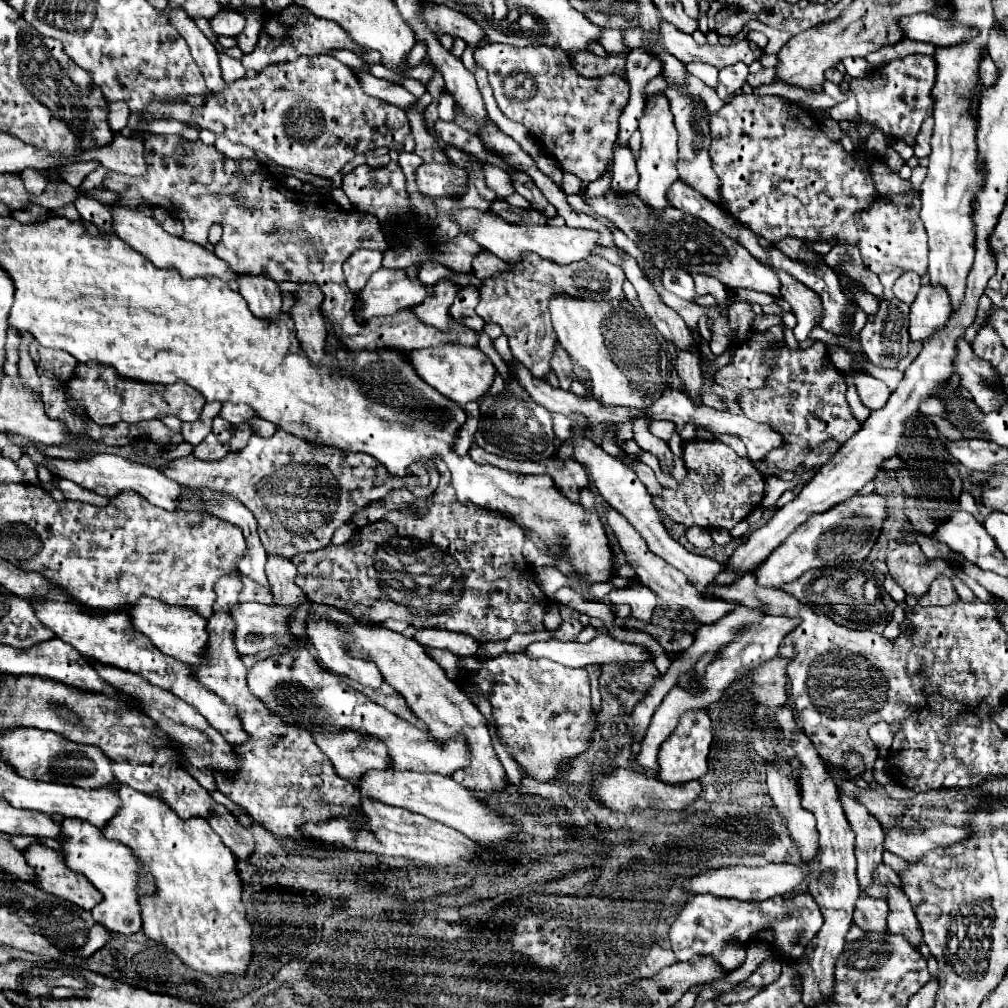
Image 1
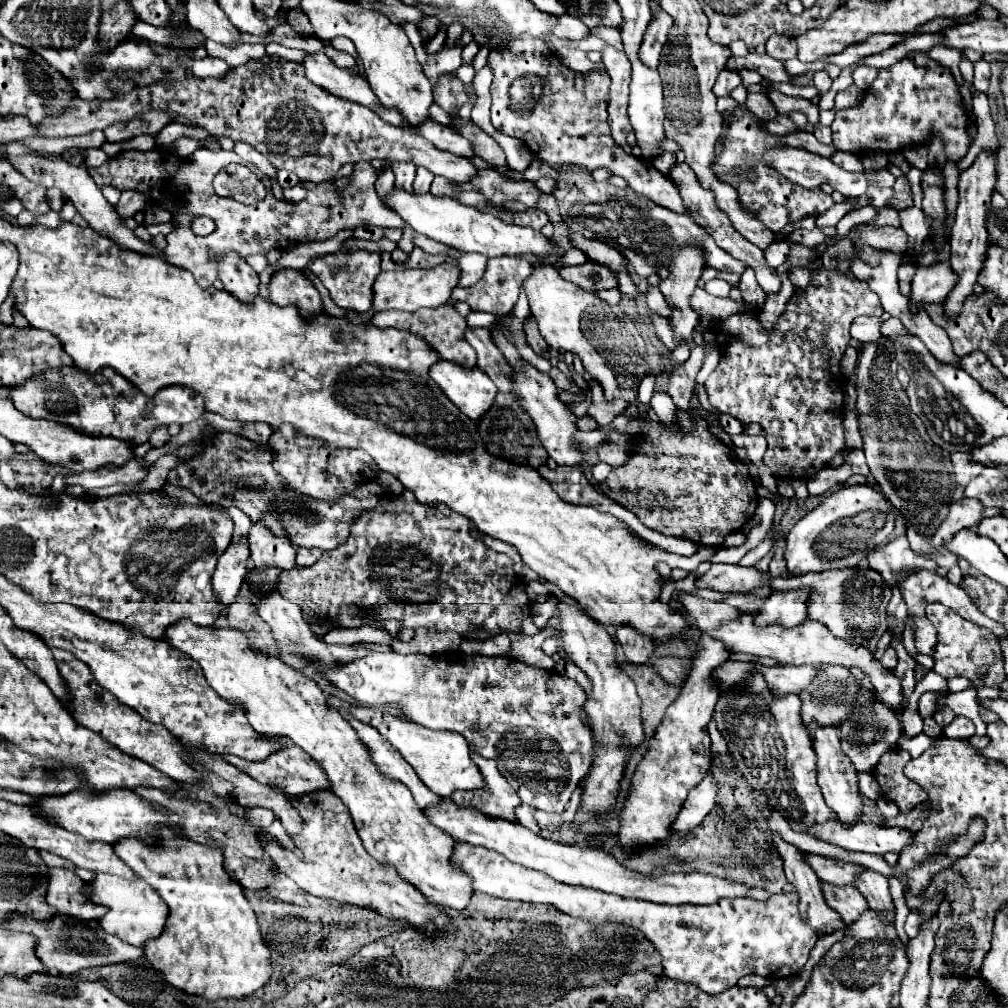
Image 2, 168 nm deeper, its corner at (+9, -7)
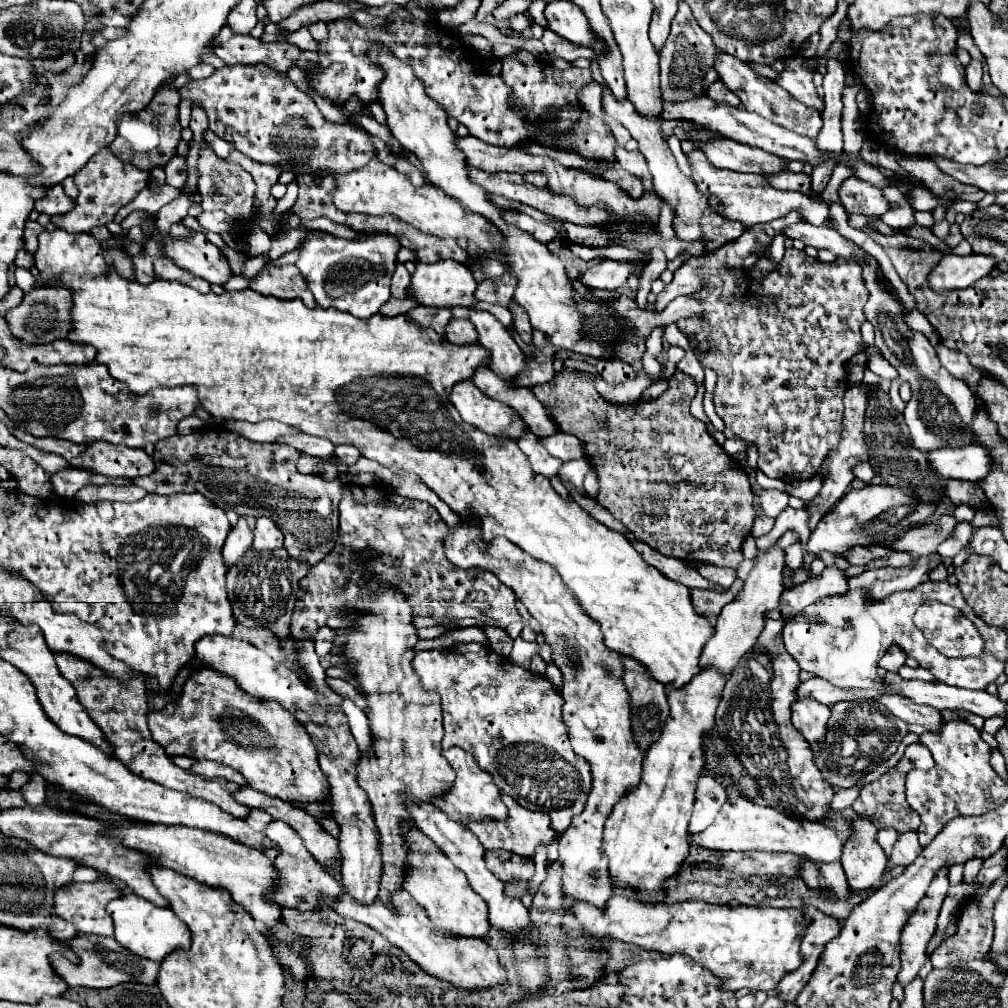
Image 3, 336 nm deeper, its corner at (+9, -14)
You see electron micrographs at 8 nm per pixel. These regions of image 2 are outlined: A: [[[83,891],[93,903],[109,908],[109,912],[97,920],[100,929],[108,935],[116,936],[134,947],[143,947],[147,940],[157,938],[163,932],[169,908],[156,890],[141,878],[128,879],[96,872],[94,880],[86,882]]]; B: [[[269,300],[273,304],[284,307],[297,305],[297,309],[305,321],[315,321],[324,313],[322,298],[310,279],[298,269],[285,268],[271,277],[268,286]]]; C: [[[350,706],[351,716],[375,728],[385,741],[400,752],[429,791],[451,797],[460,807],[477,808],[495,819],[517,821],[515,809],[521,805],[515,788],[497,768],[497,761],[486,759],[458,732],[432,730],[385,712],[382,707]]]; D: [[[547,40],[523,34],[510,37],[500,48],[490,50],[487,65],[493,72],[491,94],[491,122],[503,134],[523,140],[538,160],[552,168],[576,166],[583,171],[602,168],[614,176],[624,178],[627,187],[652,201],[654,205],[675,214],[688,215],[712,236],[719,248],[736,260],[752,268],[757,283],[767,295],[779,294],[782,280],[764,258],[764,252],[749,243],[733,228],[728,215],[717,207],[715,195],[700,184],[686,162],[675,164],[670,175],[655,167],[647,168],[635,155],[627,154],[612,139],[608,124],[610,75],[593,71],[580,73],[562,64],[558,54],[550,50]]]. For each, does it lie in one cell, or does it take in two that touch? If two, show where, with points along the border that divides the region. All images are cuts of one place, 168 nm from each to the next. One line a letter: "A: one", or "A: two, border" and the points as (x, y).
A: one
B: one
C: two, border (469, 745), (470, 759), (479, 770), (483, 785), (473, 790), (455, 790), (451, 796)
D: two, border (669, 175), (668, 177), (677, 189), (687, 214)

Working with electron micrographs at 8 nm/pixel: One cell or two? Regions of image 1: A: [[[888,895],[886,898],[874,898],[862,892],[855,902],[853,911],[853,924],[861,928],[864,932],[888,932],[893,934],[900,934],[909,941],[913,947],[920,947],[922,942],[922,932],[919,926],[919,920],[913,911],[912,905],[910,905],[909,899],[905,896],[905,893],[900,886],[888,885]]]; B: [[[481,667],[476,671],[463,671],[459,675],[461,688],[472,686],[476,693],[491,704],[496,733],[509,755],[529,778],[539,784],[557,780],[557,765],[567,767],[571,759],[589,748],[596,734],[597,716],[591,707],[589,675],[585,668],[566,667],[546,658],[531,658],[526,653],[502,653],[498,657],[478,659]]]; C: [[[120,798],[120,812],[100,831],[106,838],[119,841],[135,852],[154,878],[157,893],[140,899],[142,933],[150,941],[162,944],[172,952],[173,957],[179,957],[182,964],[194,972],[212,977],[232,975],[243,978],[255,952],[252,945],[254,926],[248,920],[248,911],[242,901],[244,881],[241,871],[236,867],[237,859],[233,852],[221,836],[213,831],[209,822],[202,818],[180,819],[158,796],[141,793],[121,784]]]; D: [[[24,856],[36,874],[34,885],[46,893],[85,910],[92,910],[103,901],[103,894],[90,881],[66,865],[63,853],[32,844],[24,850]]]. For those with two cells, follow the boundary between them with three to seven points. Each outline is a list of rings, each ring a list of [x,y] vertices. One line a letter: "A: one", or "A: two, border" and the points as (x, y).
A: two, border (886, 898), (887, 913), (885, 924), (888, 931)
B: one
C: one
D: one

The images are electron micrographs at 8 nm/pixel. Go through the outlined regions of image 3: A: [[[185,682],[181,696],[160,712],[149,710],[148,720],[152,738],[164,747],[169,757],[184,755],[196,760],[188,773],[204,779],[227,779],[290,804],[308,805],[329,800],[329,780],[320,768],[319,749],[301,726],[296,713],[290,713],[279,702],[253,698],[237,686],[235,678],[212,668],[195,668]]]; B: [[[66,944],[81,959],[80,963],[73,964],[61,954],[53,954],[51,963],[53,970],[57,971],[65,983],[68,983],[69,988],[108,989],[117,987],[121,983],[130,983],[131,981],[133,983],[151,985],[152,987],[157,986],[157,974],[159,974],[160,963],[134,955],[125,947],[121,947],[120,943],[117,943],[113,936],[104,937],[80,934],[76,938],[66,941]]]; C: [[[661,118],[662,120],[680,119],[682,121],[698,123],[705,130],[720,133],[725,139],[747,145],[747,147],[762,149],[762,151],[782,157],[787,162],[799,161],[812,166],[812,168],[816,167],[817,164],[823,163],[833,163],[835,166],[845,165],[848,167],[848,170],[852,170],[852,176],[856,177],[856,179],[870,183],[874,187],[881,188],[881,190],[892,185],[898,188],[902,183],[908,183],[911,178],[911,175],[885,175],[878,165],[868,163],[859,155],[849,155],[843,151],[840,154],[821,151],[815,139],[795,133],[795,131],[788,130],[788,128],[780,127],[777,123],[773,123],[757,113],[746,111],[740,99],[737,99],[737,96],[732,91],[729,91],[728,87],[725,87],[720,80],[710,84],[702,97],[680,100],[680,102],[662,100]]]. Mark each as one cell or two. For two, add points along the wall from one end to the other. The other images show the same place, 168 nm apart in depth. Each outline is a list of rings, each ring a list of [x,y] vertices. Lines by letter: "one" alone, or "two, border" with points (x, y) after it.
A: two, border (196, 762), (198, 760), (212, 760), (227, 764), (241, 774), (246, 784)
B: one
C: two, border (705, 95), (716, 101), (740, 105)

